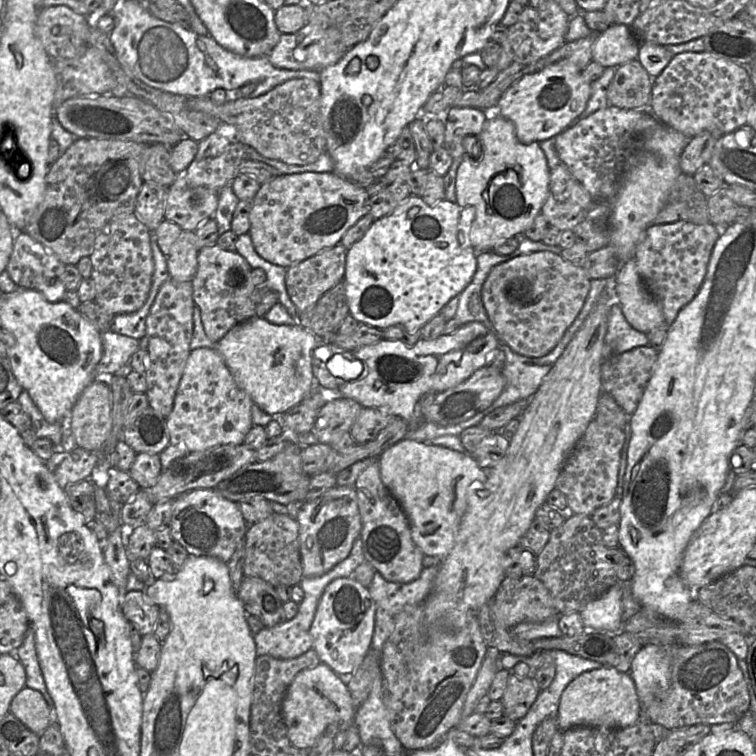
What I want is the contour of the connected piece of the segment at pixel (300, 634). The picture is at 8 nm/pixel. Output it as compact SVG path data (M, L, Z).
M358 537L352 546L351 552L346 559L335 565L327 573L318 577L303 577L300 586L304 591L304 598L299 603L298 613L294 618L285 620L273 627L263 628L253 634L257 656L269 655L276 659L293 659L313 648L313 639L310 635L310 627L313 622L318 602L326 586L337 578L352 577L354 570L365 562L363 541Z

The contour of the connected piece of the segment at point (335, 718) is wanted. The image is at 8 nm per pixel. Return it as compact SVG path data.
M321 662L294 677L281 703L281 715L287 736L291 745L298 749L310 749L332 723L338 723L340 730L347 730L342 751L352 752L360 748L361 740L354 724L356 709L347 685L329 666Z

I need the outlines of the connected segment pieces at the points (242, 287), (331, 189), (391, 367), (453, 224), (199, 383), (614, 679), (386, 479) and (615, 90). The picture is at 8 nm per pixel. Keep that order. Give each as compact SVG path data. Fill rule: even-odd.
M216 244L198 251L198 267L192 279L193 300L200 309L207 337L217 343L233 326L256 316L251 301L255 289L252 267L239 253L223 250Z
M334 172L281 175L262 184L251 201L248 234L263 259L288 268L339 244L347 230L369 213L369 206L364 188Z
M479 322L462 325L451 335L443 334L433 340L420 339L414 345L406 345L402 340L382 339L351 352L353 358L361 363L361 372L355 379L339 386L338 393L342 397L355 400L363 408L375 408L394 417L401 417L411 427L415 427L419 424L415 422L415 406L425 393L444 392L464 382L478 369L489 366L490 355L498 348L499 340L496 334Z
M410 195L393 212L377 219L364 236L346 252L344 284L349 306L349 315L359 323L384 330L390 326L399 326L408 334L421 330L432 318L441 313L443 307L455 296L459 296L471 282L477 268L477 254L472 247L463 248L458 241L458 223L463 207L448 200L427 204L420 196Z
M215 348L191 350L181 377L173 409L166 418L171 445L201 452L220 445L238 445L253 427L250 396L236 383Z
M603 666L581 673L563 691L557 719L561 731L581 726L602 729L633 726L641 719L641 706L629 672L623 673L611 666Z
M406 438L384 450L377 459L384 485L399 502L409 520L414 543L424 555L439 558L447 556L454 546L460 520L467 508L467 490L474 482L485 481L486 471L467 452L460 453L446 447Z
M638 59L617 66L607 88L608 103L622 109L649 108L652 84L655 78L648 74Z

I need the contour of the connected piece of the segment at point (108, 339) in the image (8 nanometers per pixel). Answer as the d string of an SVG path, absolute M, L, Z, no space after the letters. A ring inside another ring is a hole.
M112 330L102 332L103 353L95 370L95 380L105 380L110 376L125 372L134 352L139 348L139 341Z

